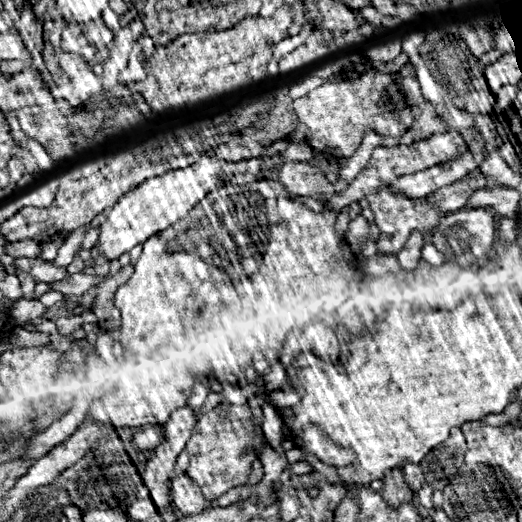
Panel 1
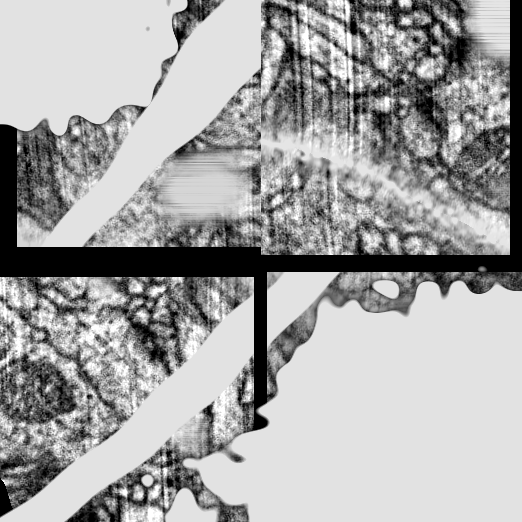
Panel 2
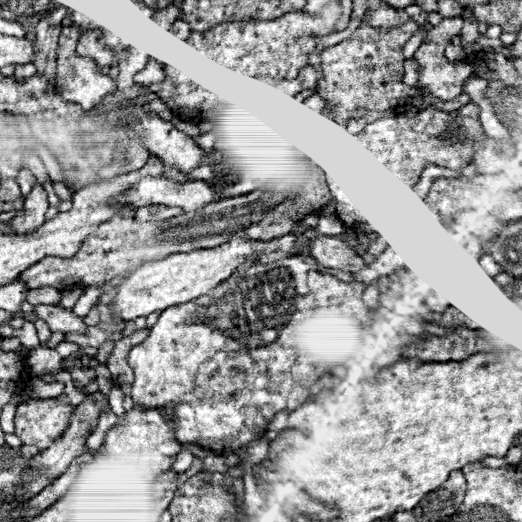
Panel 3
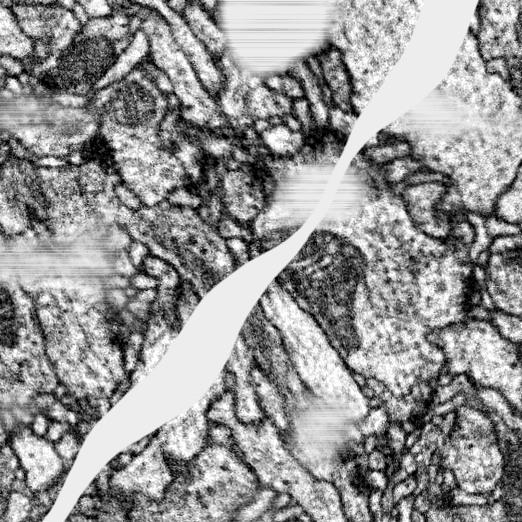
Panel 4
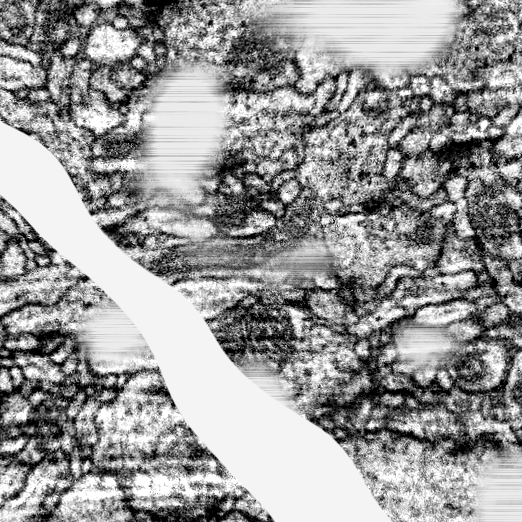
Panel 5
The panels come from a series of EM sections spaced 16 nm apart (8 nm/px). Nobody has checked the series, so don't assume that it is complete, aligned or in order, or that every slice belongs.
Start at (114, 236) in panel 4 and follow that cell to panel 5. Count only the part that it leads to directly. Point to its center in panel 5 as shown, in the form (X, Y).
(289, 191)

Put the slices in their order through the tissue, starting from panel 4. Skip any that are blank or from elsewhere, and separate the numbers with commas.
4, 2, 1, 3, 5

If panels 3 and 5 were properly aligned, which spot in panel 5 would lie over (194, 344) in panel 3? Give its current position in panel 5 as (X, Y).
(157, 413)

